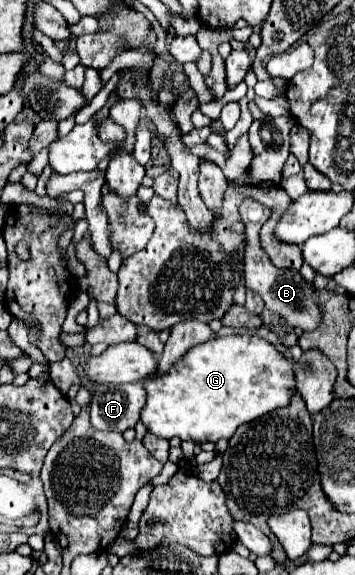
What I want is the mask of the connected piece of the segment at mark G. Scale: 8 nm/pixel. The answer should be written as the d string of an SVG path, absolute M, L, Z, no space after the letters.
M245 334L245 336L211 338L209 342L191 348L187 356L179 360L175 368L171 368L171 372L145 384L147 402L141 410L141 422L147 426L147 430L151 430L155 436L161 438L179 436L181 440L191 440L195 443L217 442L221 438L229 440L241 424L257 420L259 416L265 416L267 412L283 408L291 402L291 396L297 392L295 388L297 380L293 368L295 360L285 358L271 342L267 342L261 336Z

